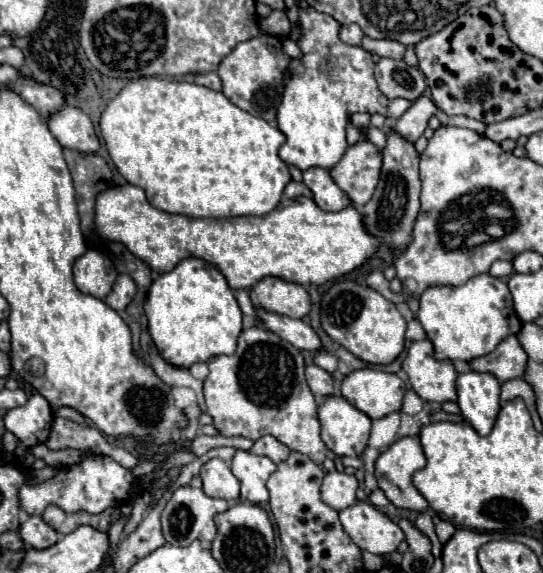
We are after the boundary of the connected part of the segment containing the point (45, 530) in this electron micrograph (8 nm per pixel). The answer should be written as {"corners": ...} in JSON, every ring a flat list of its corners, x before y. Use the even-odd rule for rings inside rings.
{"corners":[[30,516,22,526,20,526,20,538,24,540,24,544,36,548,36,550,44,550,50,548,58,542,58,534,52,526,48,526,40,516]]}

